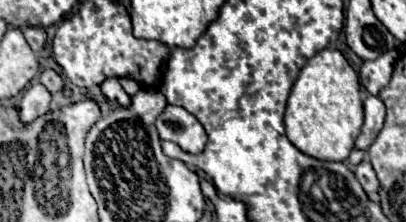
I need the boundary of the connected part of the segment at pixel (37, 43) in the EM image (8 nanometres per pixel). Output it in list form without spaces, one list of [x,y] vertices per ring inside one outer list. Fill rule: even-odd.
[[[30,26],[30,28],[24,28],[22,32],[24,32],[24,38],[26,38],[26,42],[30,44],[30,48],[34,52],[40,52],[44,48],[44,44],[46,44],[46,32],[44,32],[44,28]]]

